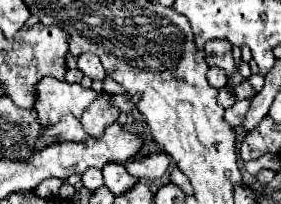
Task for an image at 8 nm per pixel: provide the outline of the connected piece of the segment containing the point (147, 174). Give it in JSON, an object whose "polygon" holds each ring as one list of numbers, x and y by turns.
{"polygon":[[157,150,153,154,147,154,147,156,127,162,125,170,129,174,133,174,137,180,157,180,169,172,169,166,171,166,169,156,161,150]]}

